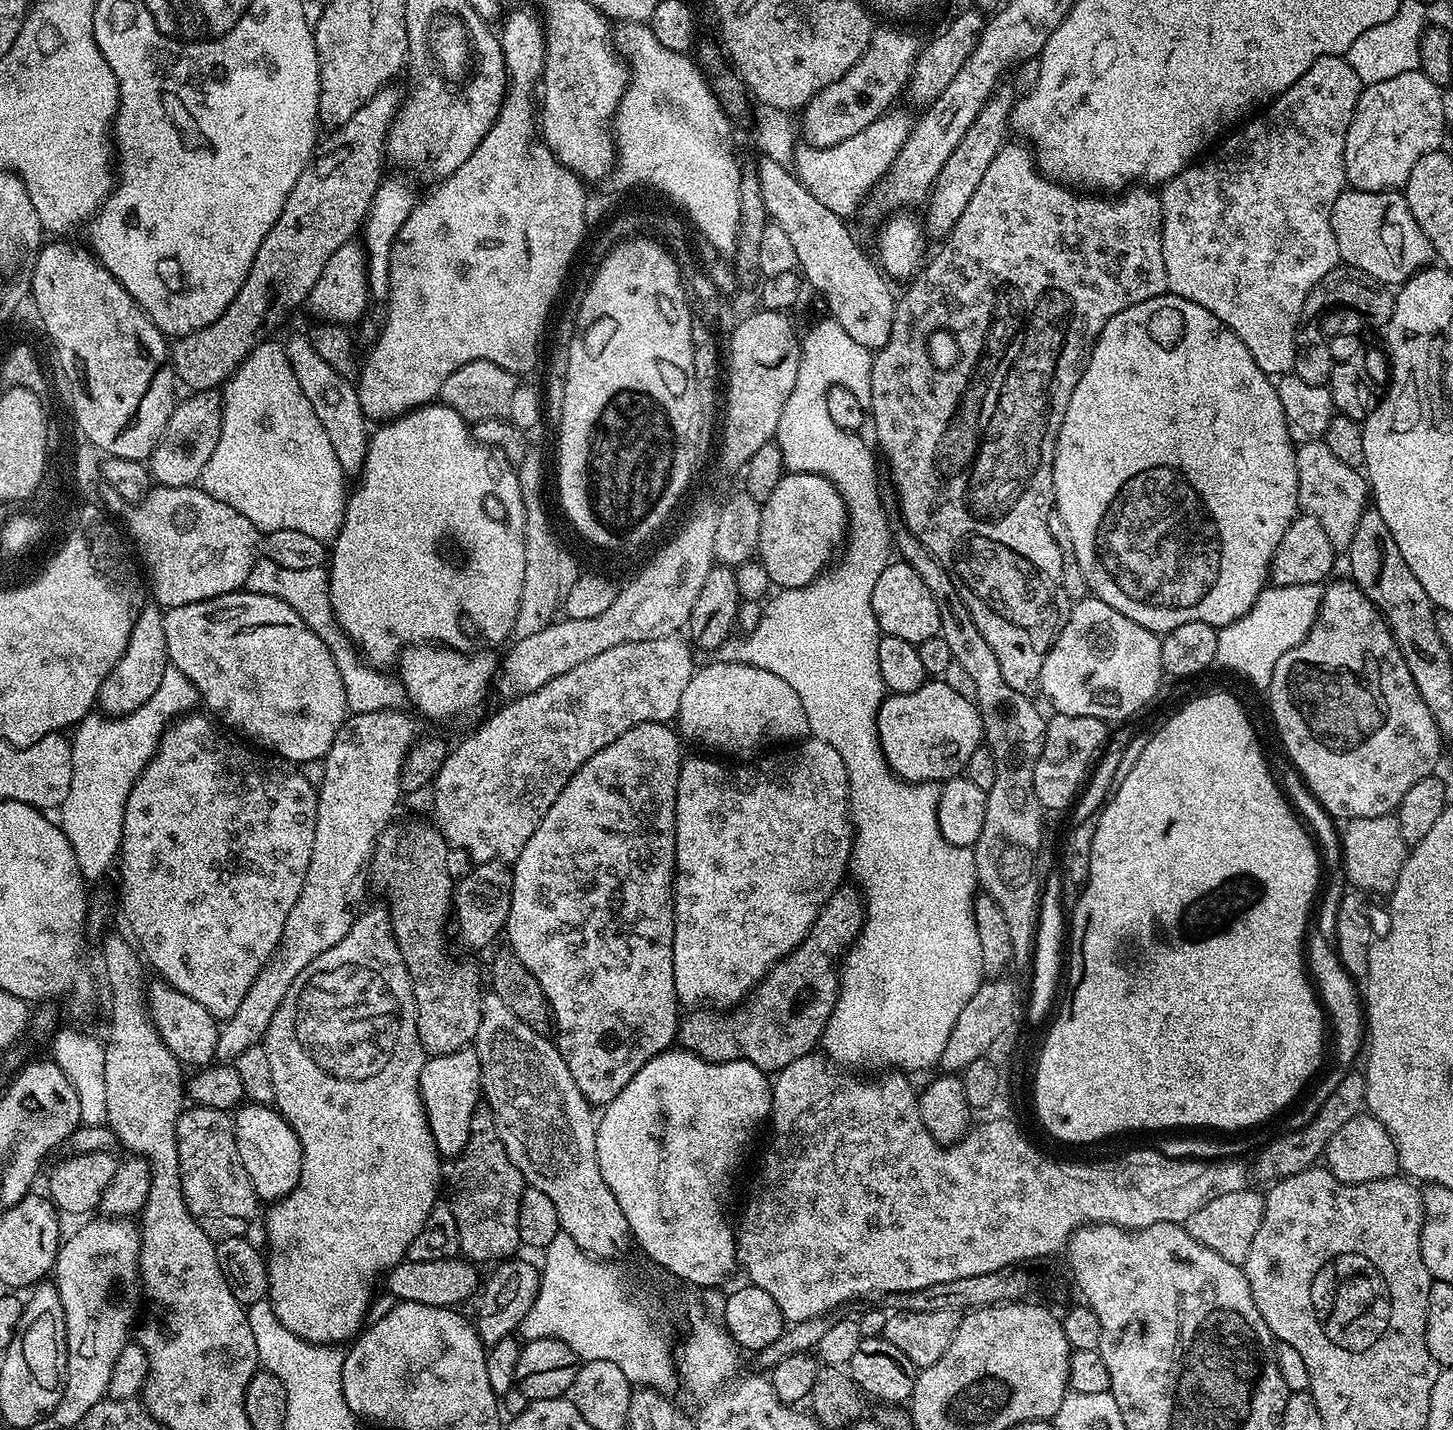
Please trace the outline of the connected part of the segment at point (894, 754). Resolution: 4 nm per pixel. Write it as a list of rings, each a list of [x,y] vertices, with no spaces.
[[[940,678],[929,679],[910,694],[885,695],[876,725],[886,762],[900,779],[913,784],[943,782],[961,775],[970,754],[981,747],[984,734],[975,703],[950,690]]]

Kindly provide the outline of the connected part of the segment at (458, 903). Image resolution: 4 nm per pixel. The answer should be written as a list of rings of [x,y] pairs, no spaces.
[[[503,860],[476,864],[473,872],[459,877],[452,893],[454,932],[464,948],[484,948],[496,935],[505,931],[512,901],[512,870]]]

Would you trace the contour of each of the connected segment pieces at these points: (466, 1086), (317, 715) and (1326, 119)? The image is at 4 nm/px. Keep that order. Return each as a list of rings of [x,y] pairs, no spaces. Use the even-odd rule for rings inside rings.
[[[475,1047],[425,1059],[420,1075],[420,1097],[424,1103],[424,1113],[428,1115],[430,1134],[441,1157],[459,1157],[468,1141],[474,1110],[482,1100],[480,1063]]]
[[[239,590],[224,593],[218,597],[211,597],[209,600],[196,601],[193,604],[167,609],[164,612],[164,620],[166,650],[171,667],[182,670],[182,674],[186,674],[186,678],[190,678],[190,682],[196,687],[197,697],[202,701],[202,704],[209,708],[207,711],[213,717],[221,716],[230,727],[237,728],[238,731],[245,732],[248,736],[253,736],[257,740],[255,743],[261,749],[283,756],[284,759],[291,760],[297,766],[305,766],[304,764],[310,763],[311,760],[323,761],[338,734],[338,730],[345,724],[346,717],[349,715],[346,690],[342,686],[342,674],[338,670],[326,642],[322,638],[318,638],[318,634],[314,634],[314,630],[310,630],[310,626],[306,626],[306,622],[302,622],[302,618],[298,618],[294,609],[286,606],[286,602],[282,602],[278,598]]]
[[[1344,56],[1318,58],[1314,66],[1310,66],[1310,70],[1306,70],[1306,74],[1298,78],[1298,82],[1294,82],[1294,86],[1287,88],[1281,96],[1276,97],[1261,111],[1265,112],[1257,120],[1249,119],[1237,136],[1230,137],[1228,145],[1221,152],[1214,153],[1209,160],[1201,159],[1199,162],[1189,164],[1174,178],[1164,181],[1158,192],[1162,206],[1162,258],[1166,258],[1168,292],[1202,306],[1202,310],[1210,310],[1210,314],[1214,314],[1214,318],[1222,321],[1240,339],[1242,346],[1250,350],[1254,362],[1258,362],[1258,366],[1270,378],[1287,376],[1292,372],[1296,353],[1296,330],[1302,324],[1306,298],[1310,290],[1318,282],[1322,282],[1322,278],[1326,278],[1330,270],[1334,270],[1337,264],[1341,263],[1338,242],[1334,242],[1332,211],[1334,202],[1338,202],[1338,198],[1348,184],[1344,169],[1346,134],[1356,113],[1361,91],[1362,85],[1358,74],[1354,74],[1354,70],[1348,65]]]

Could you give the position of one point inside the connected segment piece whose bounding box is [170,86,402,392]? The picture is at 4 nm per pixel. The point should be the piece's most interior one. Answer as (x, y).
(331, 200)

